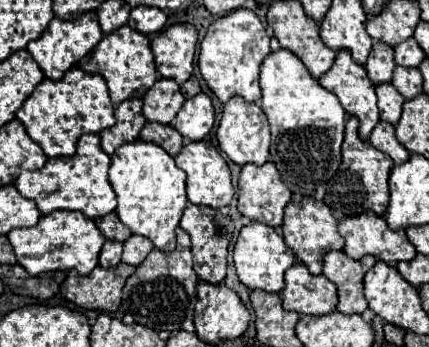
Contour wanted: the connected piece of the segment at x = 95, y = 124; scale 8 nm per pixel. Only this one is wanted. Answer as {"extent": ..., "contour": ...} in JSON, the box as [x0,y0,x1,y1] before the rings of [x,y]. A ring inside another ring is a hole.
{"extent":[16,68,116,158],"contour":[[[80,68],[68,70],[62,80],[44,78],[16,112],[16,118],[24,124],[28,136],[38,142],[44,154],[50,158],[72,156],[82,134],[112,128],[116,122],[114,106],[110,102],[104,78],[98,74],[86,74]]]}

